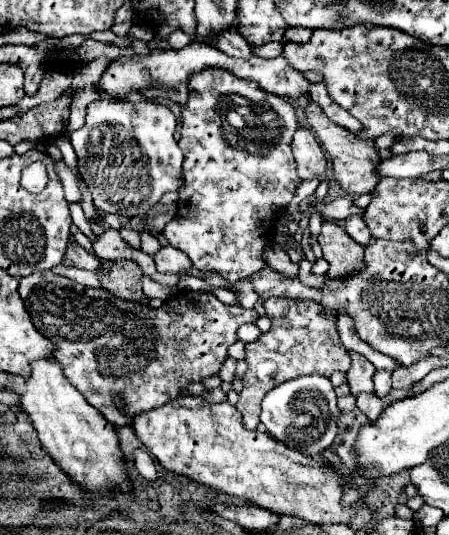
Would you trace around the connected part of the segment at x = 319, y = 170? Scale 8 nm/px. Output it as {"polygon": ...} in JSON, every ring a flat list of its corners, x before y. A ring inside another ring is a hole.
{"polygon":[[300,126,296,130,294,140,292,140,292,150,294,150,298,174,302,180,318,178,318,182,322,182,328,176,328,160,318,140,306,126]]}

